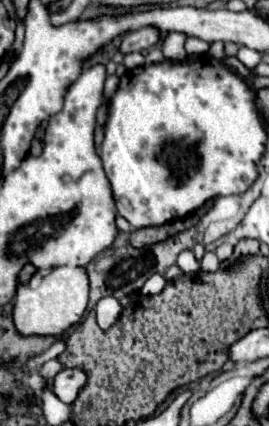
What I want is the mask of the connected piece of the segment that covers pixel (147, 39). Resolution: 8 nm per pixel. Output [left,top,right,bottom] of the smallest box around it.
[120,28,160,54]

